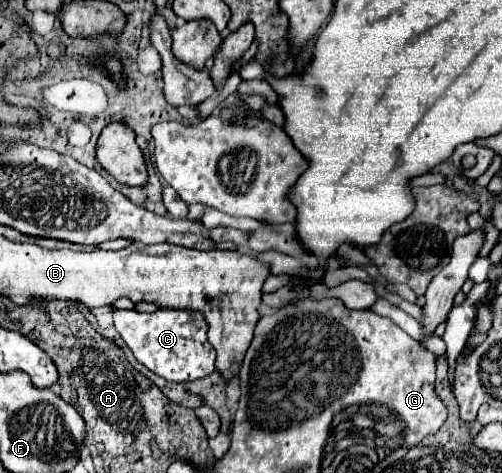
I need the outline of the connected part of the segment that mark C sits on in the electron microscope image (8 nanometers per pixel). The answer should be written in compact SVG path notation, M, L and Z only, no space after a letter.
M133 309L113 311L115 329L125 339L137 361L167 381L183 383L207 377L215 371L213 345L207 341L207 325L201 313L193 311L155 311L139 313Z

